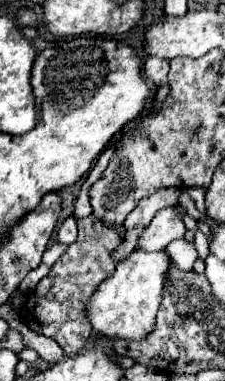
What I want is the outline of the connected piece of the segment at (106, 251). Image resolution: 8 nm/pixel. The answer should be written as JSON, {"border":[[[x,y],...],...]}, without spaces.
{"border":[[[92,214],[86,218],[76,218],[76,224],[78,240],[68,246],[48,276],[38,282],[38,286],[24,298],[20,306],[22,322],[32,332],[54,338],[68,356],[78,354],[86,346],[86,340],[90,340],[90,324],[84,316],[84,304],[100,286],[100,282],[114,274],[116,264],[112,262],[112,252],[122,244],[120,234]]]}

